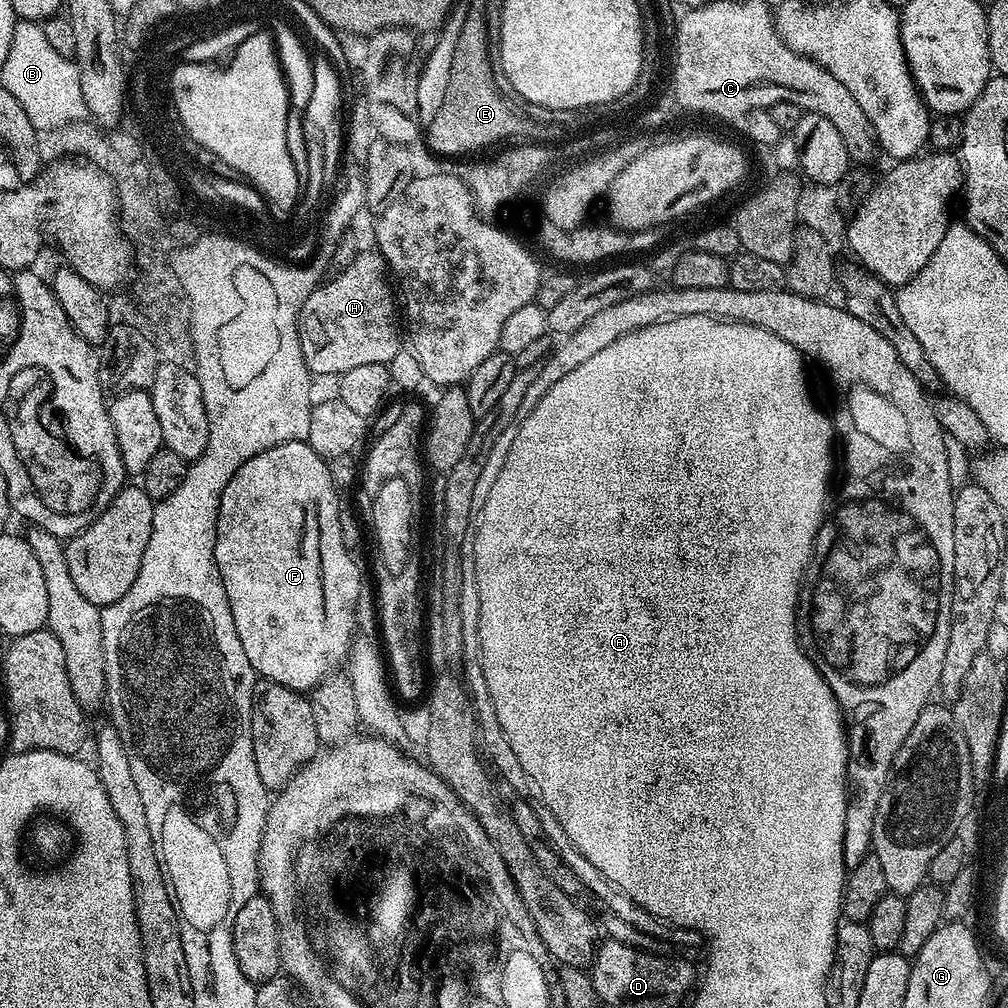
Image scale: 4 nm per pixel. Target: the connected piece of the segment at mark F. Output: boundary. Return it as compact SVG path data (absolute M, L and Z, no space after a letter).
M291 440L276 444L270 450L262 450L262 454L254 454L250 462L246 462L226 482L226 490L220 495L218 518L216 519L216 541L214 542L214 558L218 566L218 574L222 578L222 586L226 586L226 598L230 602L230 614L234 618L234 630L238 630L238 639L242 641L242 650L246 650L246 658L250 658L250 666L257 677L275 684L286 686L301 694L311 693L312 689L333 671L335 664L343 665L348 655L348 643L344 636L332 636L332 628L324 628L324 600L320 600L320 572L316 572L318 546L316 545L316 500L324 500L328 496L328 484L334 479L329 461L318 455L307 440Z

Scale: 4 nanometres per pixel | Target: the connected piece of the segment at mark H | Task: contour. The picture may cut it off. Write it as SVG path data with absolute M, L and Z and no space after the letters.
M361 251L358 258L350 266L335 273L336 276L332 280L330 278L317 285L317 288L303 303L297 324L303 358L313 375L333 374L333 376L339 376L346 370L366 366L367 363L387 364L402 347L396 318L398 304L397 301L396 304L394 302L396 296L390 281L388 267L380 253L371 251Z

